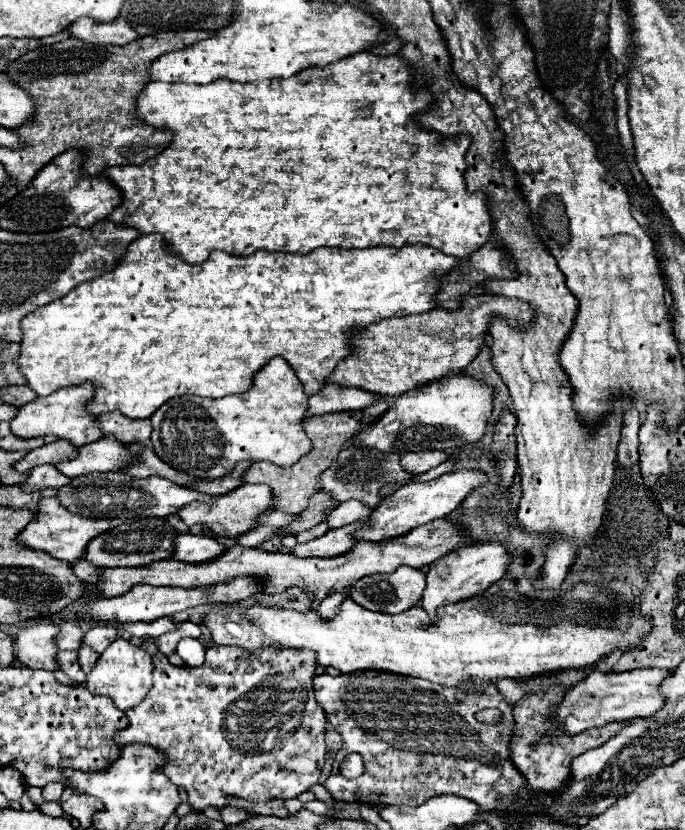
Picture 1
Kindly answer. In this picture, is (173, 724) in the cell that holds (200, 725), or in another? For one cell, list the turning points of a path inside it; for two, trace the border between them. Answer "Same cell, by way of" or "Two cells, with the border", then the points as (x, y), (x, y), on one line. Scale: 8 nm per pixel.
Same cell, by way of (181, 724)

